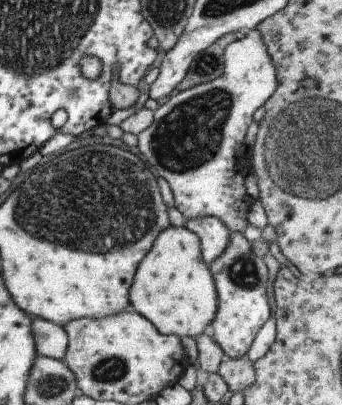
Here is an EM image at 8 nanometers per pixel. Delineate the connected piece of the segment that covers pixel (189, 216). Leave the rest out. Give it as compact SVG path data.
M253 29L250 31L245 31L245 36L241 40L231 41L225 50L223 51L223 72L221 76L214 78L212 81L202 83L184 91L178 91L177 94L170 94L170 98L167 98L166 102L159 105L157 109L153 112L153 120L139 134L137 134L137 150L141 152L144 160L152 170L152 173L157 177L161 176L165 182L169 185L173 197L173 206L185 217L185 220L195 220L195 218L217 218L226 227L229 232L235 232L235 234L243 234L245 226L247 226L247 214L249 212L249 205L252 198L246 193L245 187L243 187L244 173L247 171L245 166L245 155L247 150L244 147L244 138L248 126L253 122L253 113L259 106L263 106L269 96L275 92L277 88L277 80L275 80L275 71L273 68L273 63L267 50L265 50L265 44L259 36L259 32Z

